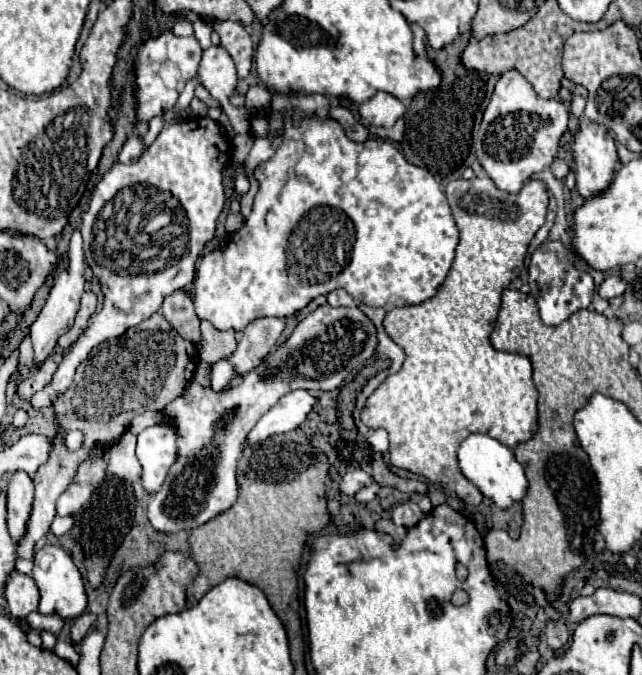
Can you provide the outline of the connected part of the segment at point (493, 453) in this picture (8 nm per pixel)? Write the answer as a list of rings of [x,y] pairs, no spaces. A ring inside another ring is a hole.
[[[471,434],[463,444],[459,446],[459,468],[481,492],[483,496],[491,498],[499,508],[511,508],[513,504],[519,504],[529,488],[529,480],[525,476],[525,466],[517,462],[513,450],[499,440],[491,438],[489,434]]]

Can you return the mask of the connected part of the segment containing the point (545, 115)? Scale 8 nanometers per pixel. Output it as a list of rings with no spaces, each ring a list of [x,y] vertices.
[[[517,70],[505,72],[499,78],[491,102],[483,114],[475,142],[477,160],[499,190],[515,194],[533,174],[553,162],[559,150],[559,140],[567,130],[567,120],[569,112],[561,100],[545,100]]]

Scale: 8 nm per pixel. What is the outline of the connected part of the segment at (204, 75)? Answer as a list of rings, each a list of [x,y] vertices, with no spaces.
[[[211,46],[203,52],[203,60],[199,66],[199,82],[217,98],[223,108],[229,106],[229,96],[235,92],[239,82],[237,68],[231,54],[223,46]]]

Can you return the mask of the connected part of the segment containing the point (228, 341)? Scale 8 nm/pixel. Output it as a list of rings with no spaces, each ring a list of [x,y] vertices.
[[[201,320],[201,334],[203,334],[201,360],[207,364],[227,358],[237,346],[235,330],[217,330],[211,322],[205,322],[205,320]]]

